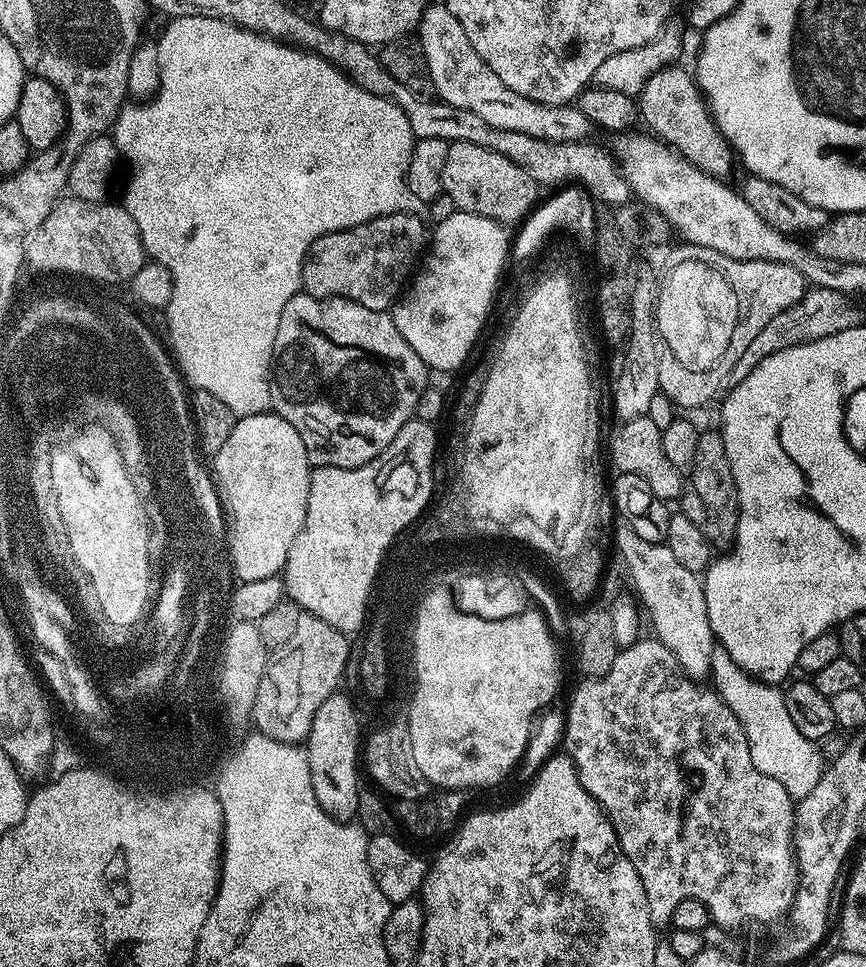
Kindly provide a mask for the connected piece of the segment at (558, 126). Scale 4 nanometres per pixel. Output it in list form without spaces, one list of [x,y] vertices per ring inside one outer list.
[[[429,3],[416,29],[416,38],[430,70],[435,95],[448,105],[473,111],[495,129],[515,130],[544,141],[578,141],[587,139],[592,130],[589,119],[577,105],[556,105],[534,102],[515,94],[498,74],[482,62],[470,43],[466,30],[445,3]]]

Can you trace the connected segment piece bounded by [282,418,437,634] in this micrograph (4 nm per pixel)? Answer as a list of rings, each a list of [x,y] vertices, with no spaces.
[[[411,419],[394,434],[394,442],[378,454],[366,466],[339,468],[322,466],[312,468],[308,505],[304,528],[290,546],[288,560],[284,564],[282,579],[287,599],[298,605],[311,616],[330,622],[339,632],[359,633],[365,627],[368,616],[369,581],[375,580],[382,572],[382,565],[396,536],[424,515],[434,496],[432,490],[432,467],[436,464],[437,429],[424,420]]]

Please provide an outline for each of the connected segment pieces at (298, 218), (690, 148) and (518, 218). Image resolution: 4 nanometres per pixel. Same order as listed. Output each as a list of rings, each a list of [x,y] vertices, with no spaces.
[[[177,16],[167,23],[156,44],[160,63],[160,88],[151,100],[132,102],[121,108],[114,125],[116,148],[122,153],[126,168],[132,171],[128,176],[128,189],[124,192],[122,206],[130,214],[130,218],[134,218],[147,255],[153,261],[163,262],[172,274],[188,274],[188,284],[190,280],[194,280],[194,286],[198,286],[198,272],[210,276],[214,300],[212,304],[208,304],[208,314],[206,308],[204,314],[196,314],[194,330],[192,326],[186,326],[190,328],[182,334],[182,338],[186,340],[186,352],[194,354],[196,368],[210,368],[210,388],[213,394],[222,394],[222,402],[226,402],[226,406],[234,406],[234,410],[240,408],[242,416],[262,414],[272,408],[270,373],[278,321],[282,319],[282,310],[286,310],[286,302],[290,302],[290,298],[301,291],[302,266],[308,257],[310,246],[314,246],[314,242],[318,242],[318,238],[328,232],[353,228],[379,216],[389,216],[395,212],[420,214],[425,211],[422,198],[414,198],[414,194],[408,189],[407,175],[414,137],[406,114],[397,104],[378,94],[367,92],[351,76],[341,72],[316,52],[240,28],[229,20],[209,16]]]
[[[679,63],[650,74],[646,86],[642,86],[638,97],[638,116],[649,133],[659,138],[671,149],[680,153],[694,167],[700,168],[714,179],[727,181],[732,172],[733,149],[716,127],[697,84],[695,75]]]
[[[474,142],[449,144],[442,186],[443,195],[454,198],[459,211],[478,214],[505,226],[519,225],[538,204],[538,185],[529,169],[494,150],[486,150],[486,146],[474,146]]]

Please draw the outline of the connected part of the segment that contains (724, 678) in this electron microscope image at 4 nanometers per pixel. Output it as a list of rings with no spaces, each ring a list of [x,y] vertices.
[[[717,650],[712,655],[710,680],[715,691],[719,692],[720,697],[730,706],[730,710],[734,710],[734,718],[738,718],[746,734],[746,742],[750,746],[750,758],[754,758],[754,766],[758,766],[762,774],[774,778],[774,782],[782,782],[782,786],[786,786],[786,790],[792,795],[793,801],[799,802],[802,798],[806,798],[806,794],[810,794],[810,790],[818,786],[818,778],[824,773],[826,760],[825,757],[820,757],[820,752],[816,749],[819,747],[813,741],[802,738],[802,734],[798,734],[798,729],[795,728],[794,721],[790,719],[790,714],[786,710],[783,691],[779,687],[763,684],[755,676],[750,676],[741,670],[727,650]]]

